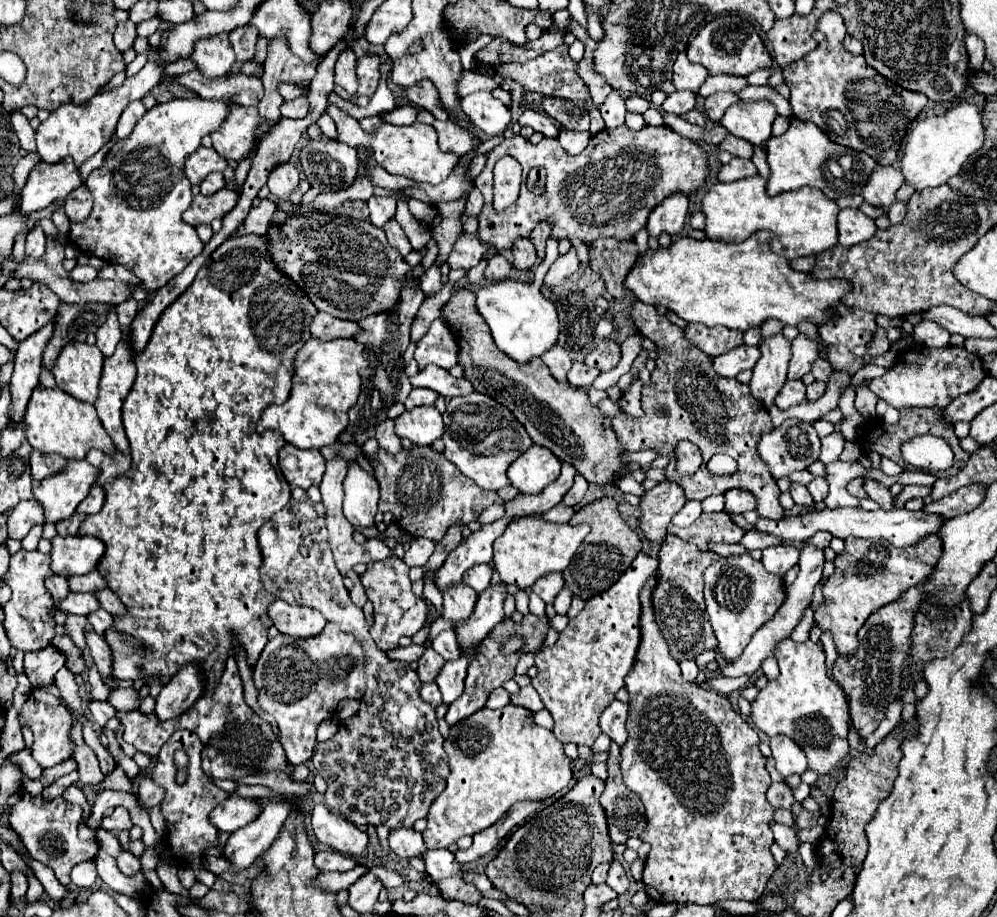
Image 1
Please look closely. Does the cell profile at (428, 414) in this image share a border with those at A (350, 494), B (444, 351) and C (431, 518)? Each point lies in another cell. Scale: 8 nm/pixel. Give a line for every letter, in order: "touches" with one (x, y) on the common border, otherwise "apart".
A: apart
B: apart
C: touches (422, 444)

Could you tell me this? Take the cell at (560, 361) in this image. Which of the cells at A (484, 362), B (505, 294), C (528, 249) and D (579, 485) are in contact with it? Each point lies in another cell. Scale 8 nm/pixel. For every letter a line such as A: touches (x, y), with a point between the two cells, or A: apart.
A: touches (551, 372)
B: touches (547, 350)
C: apart
D: apart

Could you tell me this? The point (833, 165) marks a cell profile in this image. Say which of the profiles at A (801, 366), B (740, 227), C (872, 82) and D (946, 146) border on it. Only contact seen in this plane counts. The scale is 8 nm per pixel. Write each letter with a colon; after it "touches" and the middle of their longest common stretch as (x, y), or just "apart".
A: apart
B: touches (795, 189)
C: touches (835, 141)
D: apart

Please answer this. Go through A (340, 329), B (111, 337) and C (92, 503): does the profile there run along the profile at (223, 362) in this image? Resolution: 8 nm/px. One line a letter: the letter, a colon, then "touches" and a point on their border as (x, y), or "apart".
A: touches (310, 324)
B: apart
C: touches (103, 503)

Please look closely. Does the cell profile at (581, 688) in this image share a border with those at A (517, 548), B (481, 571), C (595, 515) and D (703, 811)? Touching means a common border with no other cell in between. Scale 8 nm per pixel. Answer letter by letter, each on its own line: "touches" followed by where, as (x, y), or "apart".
A: apart
B: apart
C: touches (615, 581)
D: touches (639, 628)

